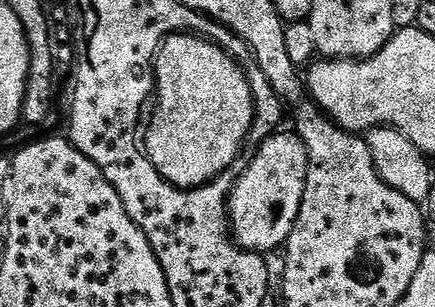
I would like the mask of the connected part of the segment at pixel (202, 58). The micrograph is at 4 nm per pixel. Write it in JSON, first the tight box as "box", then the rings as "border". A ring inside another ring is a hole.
{"box":[148,33,254,187],"border":[[[175,33],[166,36],[162,40],[162,46],[158,48],[156,58],[152,63],[152,83],[156,88],[158,87],[158,104],[153,104],[149,110],[152,125],[148,129],[148,149],[150,149],[150,156],[154,159],[154,163],[161,167],[165,172],[165,179],[172,185],[177,187],[203,187],[204,184],[212,182],[220,173],[224,173],[224,169],[228,169],[232,165],[232,161],[240,152],[242,152],[242,143],[248,137],[250,126],[254,120],[254,98],[252,97],[252,89],[248,85],[246,75],[242,72],[242,64],[235,61],[230,54],[224,49],[220,49],[212,41],[202,39],[199,35],[192,35],[189,33]]]}

